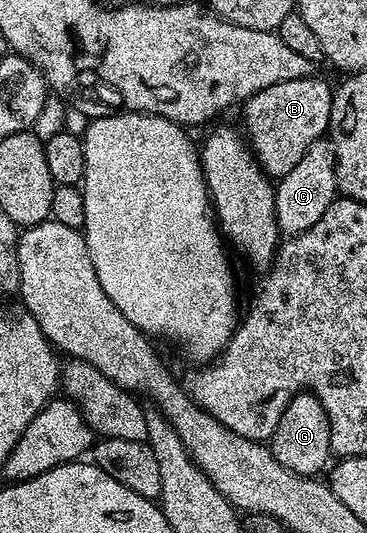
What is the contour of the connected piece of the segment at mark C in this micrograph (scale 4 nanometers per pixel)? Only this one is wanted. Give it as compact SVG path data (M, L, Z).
M328 139L311 143L311 147L303 151L303 159L299 159L299 163L295 163L295 167L287 171L287 175L279 178L275 188L275 215L282 234L302 233L307 231L307 227L315 227L323 211L327 211L327 207L331 207L331 203L339 196L332 143Z

